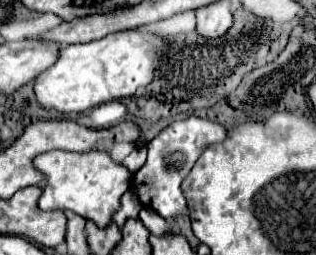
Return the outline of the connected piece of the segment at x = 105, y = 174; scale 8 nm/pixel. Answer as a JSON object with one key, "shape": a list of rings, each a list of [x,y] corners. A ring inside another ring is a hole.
{"shape":[[[45,152],[33,160],[33,166],[45,176],[45,186],[37,202],[41,210],[71,210],[87,220],[93,220],[97,226],[111,224],[111,216],[119,208],[119,198],[131,184],[131,172],[123,164],[113,162],[105,152]]]}

